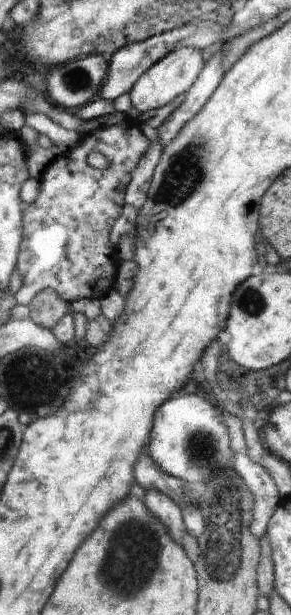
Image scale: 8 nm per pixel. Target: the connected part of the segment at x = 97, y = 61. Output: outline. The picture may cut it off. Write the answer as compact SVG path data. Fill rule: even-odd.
M90 54L54 67L47 77L47 96L55 106L74 113L98 98L108 73L108 62L101 54Z

